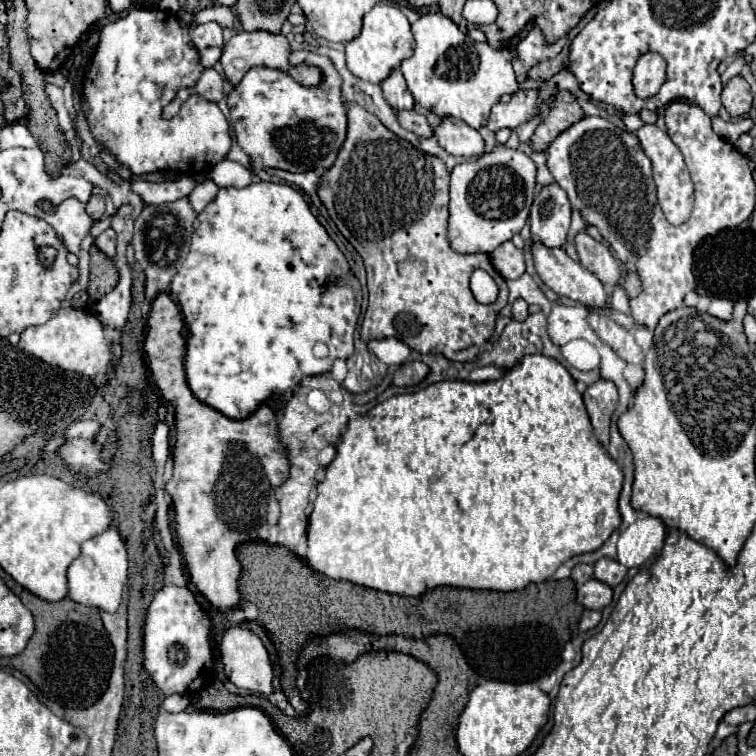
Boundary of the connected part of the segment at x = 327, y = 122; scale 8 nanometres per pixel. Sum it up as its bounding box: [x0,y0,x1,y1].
[228,50,346,172]

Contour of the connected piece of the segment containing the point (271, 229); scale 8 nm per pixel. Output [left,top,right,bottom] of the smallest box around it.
[172,182,362,420]

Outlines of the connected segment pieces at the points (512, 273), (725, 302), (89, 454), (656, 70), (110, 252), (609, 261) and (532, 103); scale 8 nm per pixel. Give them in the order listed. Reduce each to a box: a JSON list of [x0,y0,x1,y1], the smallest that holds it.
[[490,242,524,278],[708,297,734,320],[60,438,108,476],[634,54,664,98],[96,228,116,258],[576,232,620,288],[488,90,554,132]]

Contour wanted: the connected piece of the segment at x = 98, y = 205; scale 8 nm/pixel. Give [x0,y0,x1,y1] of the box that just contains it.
[86,194,104,220]

